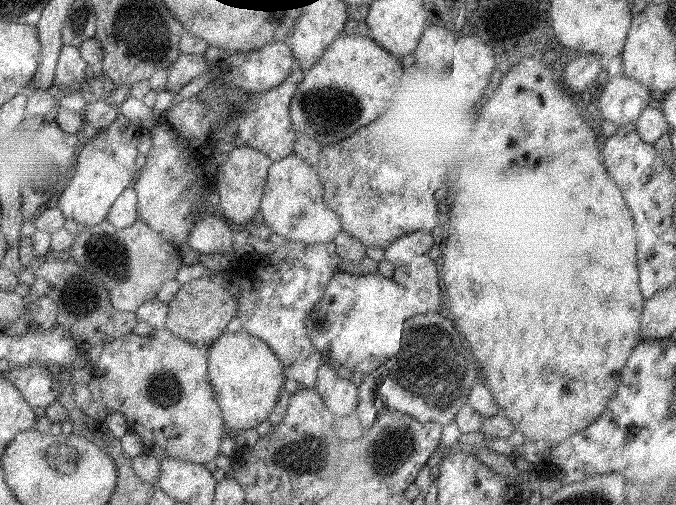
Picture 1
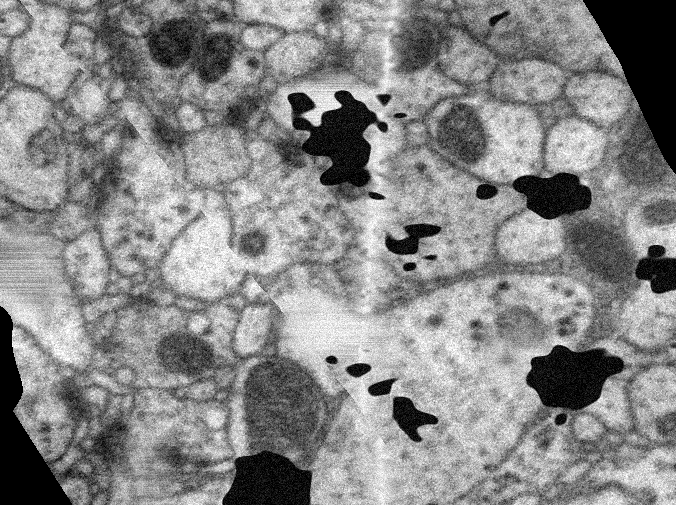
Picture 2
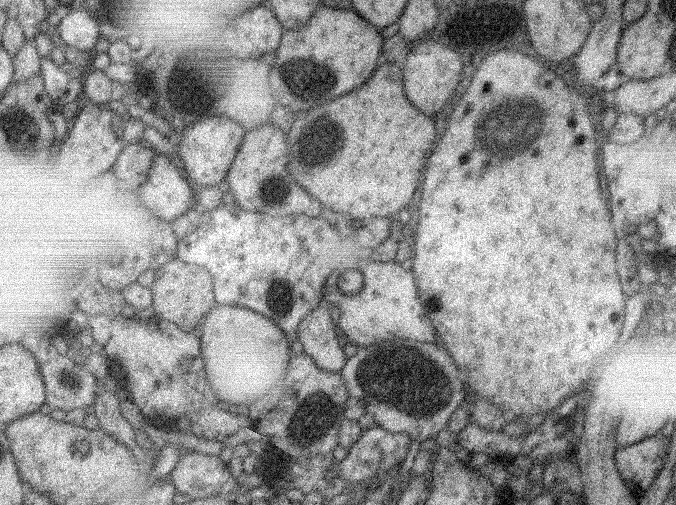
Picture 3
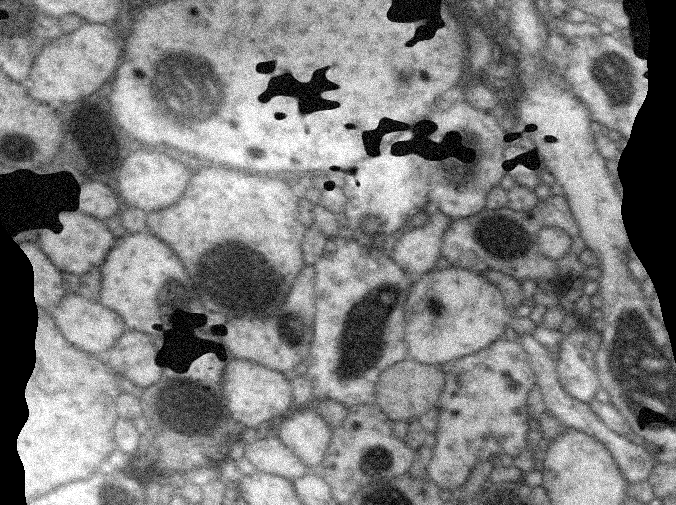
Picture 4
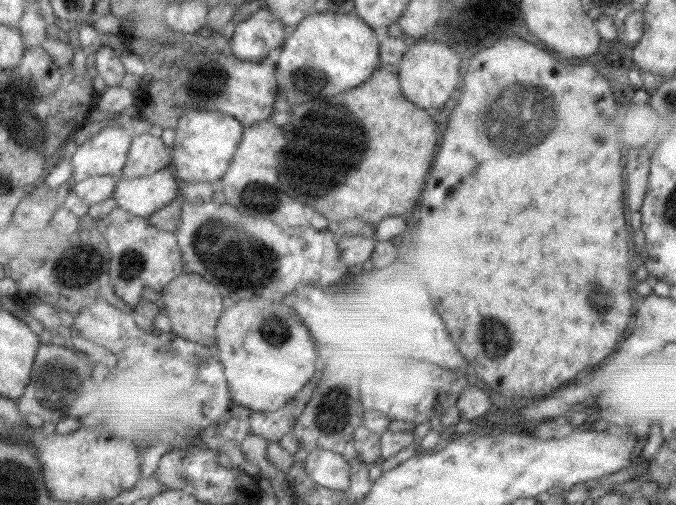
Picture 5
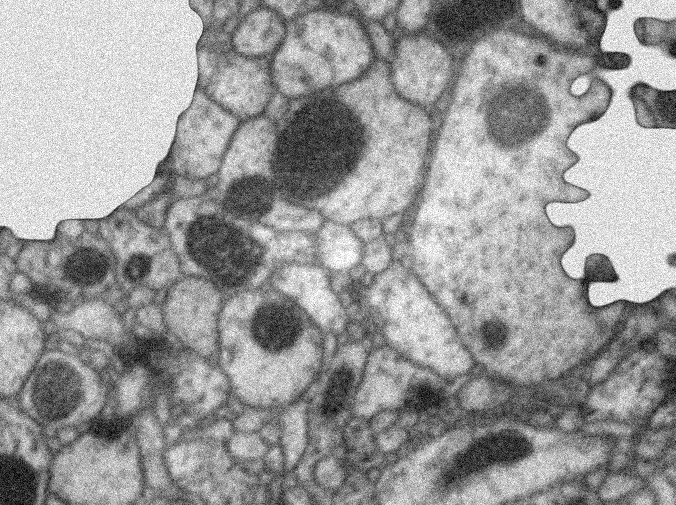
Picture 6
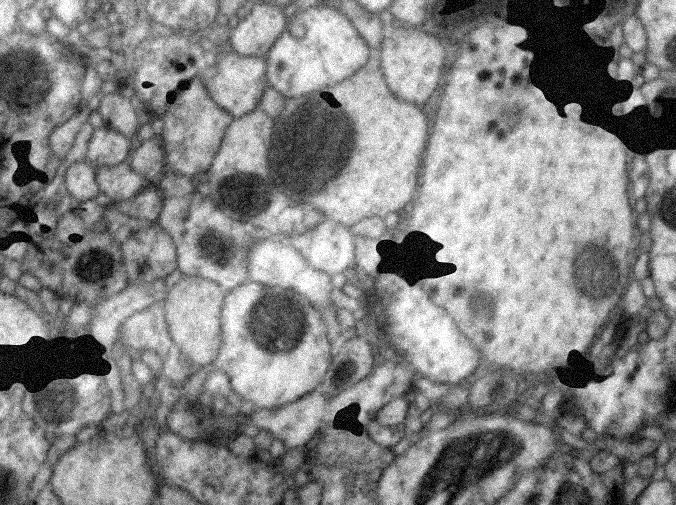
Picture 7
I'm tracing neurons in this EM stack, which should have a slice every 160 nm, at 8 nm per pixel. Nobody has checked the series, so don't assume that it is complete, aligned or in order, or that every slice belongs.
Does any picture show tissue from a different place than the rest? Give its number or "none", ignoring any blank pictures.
none

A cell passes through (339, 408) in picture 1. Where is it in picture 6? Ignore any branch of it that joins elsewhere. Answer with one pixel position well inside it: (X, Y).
(307, 285)

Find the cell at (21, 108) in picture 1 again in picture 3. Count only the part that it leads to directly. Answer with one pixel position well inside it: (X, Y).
(0, 73)

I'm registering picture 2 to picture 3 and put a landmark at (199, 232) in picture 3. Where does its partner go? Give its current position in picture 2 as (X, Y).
(272, 135)

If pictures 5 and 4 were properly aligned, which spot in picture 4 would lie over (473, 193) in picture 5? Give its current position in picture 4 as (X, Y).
(260, 127)

